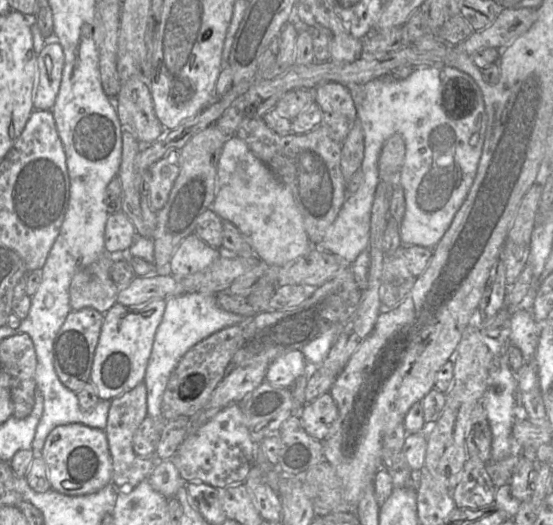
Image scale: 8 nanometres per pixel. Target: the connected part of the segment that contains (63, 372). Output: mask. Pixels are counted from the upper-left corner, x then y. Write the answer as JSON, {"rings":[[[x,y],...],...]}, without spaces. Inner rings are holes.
{"rings":[[[93,308],[71,310],[55,336],[53,344],[54,369],[62,384],[75,393],[90,382],[90,372],[103,320],[104,315]]]}

